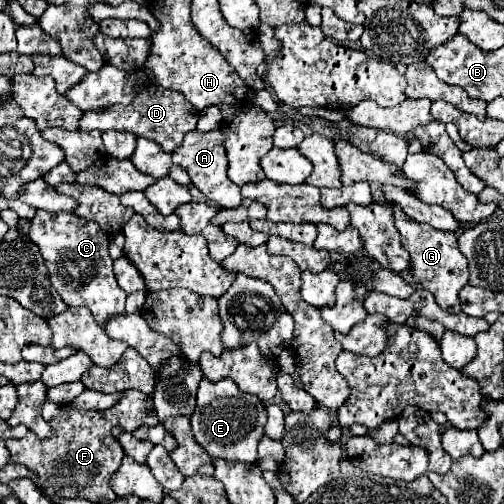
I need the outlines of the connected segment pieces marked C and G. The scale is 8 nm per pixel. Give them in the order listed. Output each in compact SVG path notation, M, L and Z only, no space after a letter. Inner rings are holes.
M37 210L31 220L29 238L41 248L51 282L69 306L85 306L91 310L99 326L105 324L111 314L125 314L127 294L119 288L113 274L113 260L107 252L109 236L93 220L83 220L73 212L51 214Z
M395 206L395 226L401 234L401 244L403 248L409 252L411 256L411 272L417 284L421 284L425 290L429 290L437 304L447 310L447 312L461 312L461 304L459 304L459 290L467 284L467 260L465 256L459 252L457 248L457 236L453 232L443 232L437 230L429 224L419 224L413 222L409 216L405 216L401 212L399 206Z

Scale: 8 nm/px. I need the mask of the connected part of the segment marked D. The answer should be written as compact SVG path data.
M149 86L147 90L143 90L141 98L135 98L129 106L111 106L109 110L89 110L83 112L81 120L79 120L79 128L89 132L89 130L127 130L135 136L143 136L149 138L153 142L157 142L165 152L173 152L177 150L177 146L181 146L183 136L187 132L191 132L197 124L199 118L199 110L195 106L189 106L189 102L185 102L183 94L177 94L175 90L165 90L163 86Z

